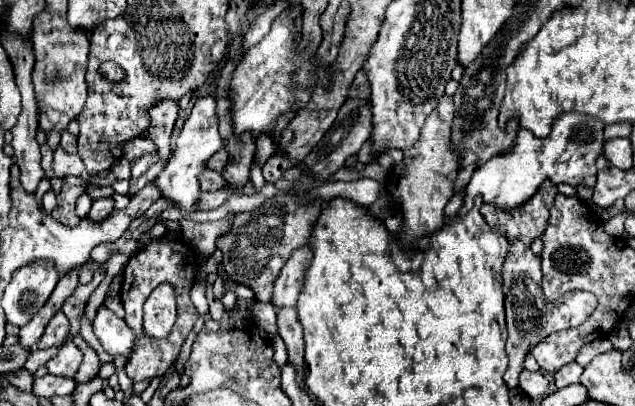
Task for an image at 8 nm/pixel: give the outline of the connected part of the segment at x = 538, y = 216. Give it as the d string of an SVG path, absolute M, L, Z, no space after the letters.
M545 180L545 184L541 184L541 192L537 192L537 196L533 196L533 200L525 204L525 208L517 208L517 212L497 212L497 208L483 204L481 214L485 216L489 226L505 224L509 244L523 242L525 246L531 246L533 240L545 234L545 228L549 224L549 210L555 196L555 184L549 184L549 180Z

